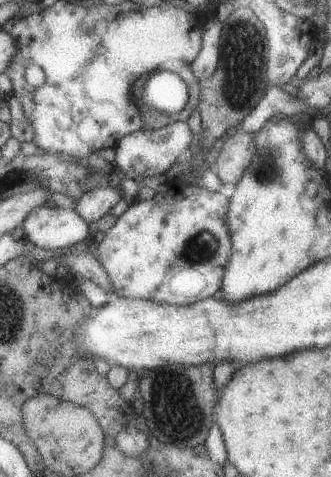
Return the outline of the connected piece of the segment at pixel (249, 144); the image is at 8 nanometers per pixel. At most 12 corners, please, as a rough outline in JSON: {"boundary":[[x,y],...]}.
{"boundary":[[238,131],[224,142],[217,169],[240,184],[256,156],[256,133]]}

